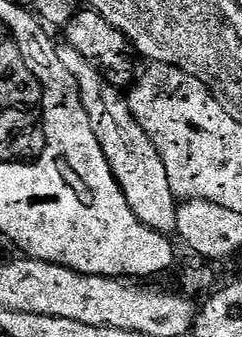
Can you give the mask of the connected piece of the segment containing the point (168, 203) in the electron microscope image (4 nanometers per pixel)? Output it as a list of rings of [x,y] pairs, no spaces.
[[[68,42],[62,43],[58,47],[57,53],[59,54],[59,62],[63,62],[63,66],[77,82],[81,101],[87,110],[87,118],[91,118],[91,130],[95,130],[95,138],[99,138],[99,146],[115,174],[115,182],[119,182],[119,186],[123,190],[123,198],[127,198],[127,206],[131,206],[135,218],[139,218],[139,222],[143,222],[143,226],[147,226],[156,232],[176,233],[179,200],[171,190],[171,182],[167,178],[167,166],[163,166],[163,158],[159,158],[159,150],[155,150],[151,138],[143,130],[143,126],[139,126],[135,114],[131,114],[128,99],[123,95],[122,89],[108,84],[89,65],[87,58],[83,58],[83,54],[79,54],[79,50],[72,48]]]

